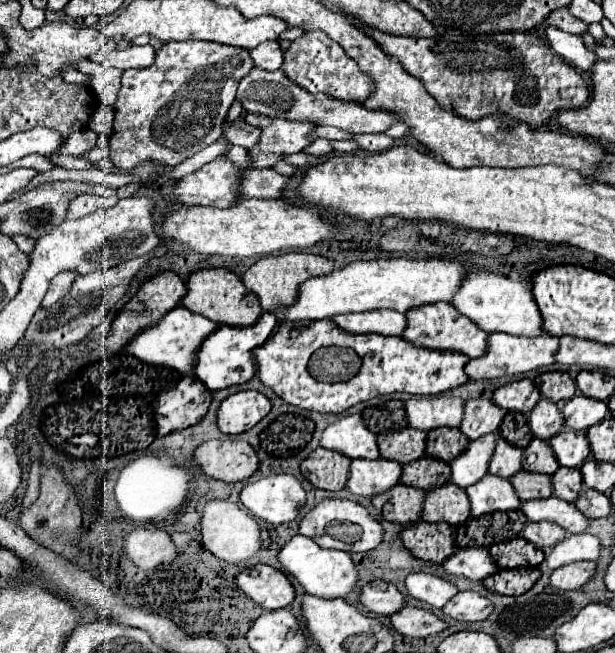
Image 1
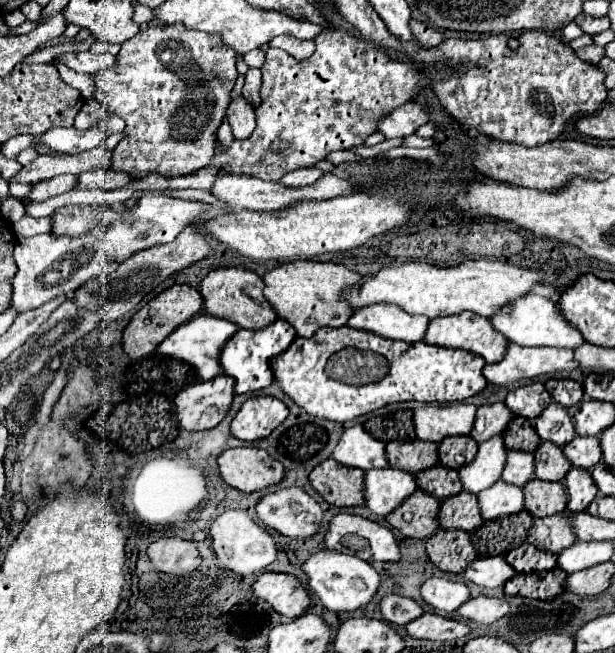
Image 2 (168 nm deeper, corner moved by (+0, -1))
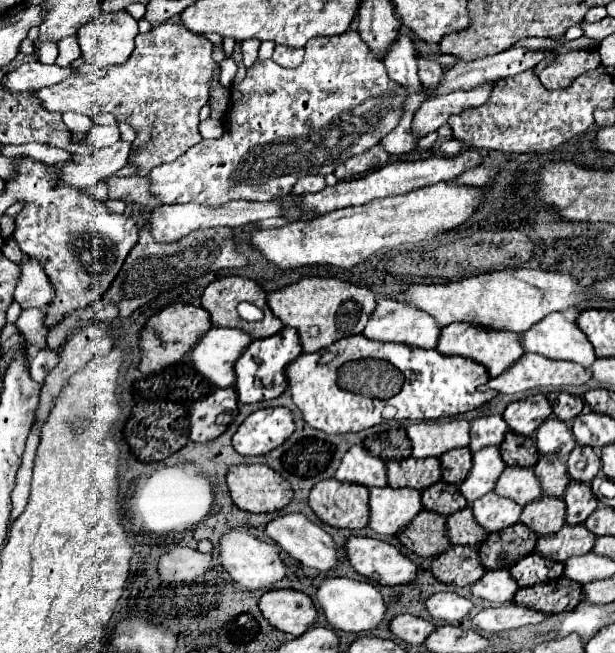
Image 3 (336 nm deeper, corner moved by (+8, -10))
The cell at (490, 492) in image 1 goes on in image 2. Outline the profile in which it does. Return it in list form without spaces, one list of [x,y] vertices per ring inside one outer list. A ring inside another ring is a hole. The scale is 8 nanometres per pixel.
[[[498,480],[490,488],[482,490],[476,498],[478,498],[480,514],[484,520],[494,520],[500,516],[516,514],[524,508],[522,488],[514,484],[506,484],[504,480]]]

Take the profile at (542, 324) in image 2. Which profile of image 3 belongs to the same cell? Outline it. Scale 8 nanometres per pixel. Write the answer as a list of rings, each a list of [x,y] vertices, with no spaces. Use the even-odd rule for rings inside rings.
[[[550,313],[530,331],[522,333],[522,345],[526,351],[548,359],[572,361],[582,367],[590,367],[596,361],[584,331],[576,321],[568,321],[562,313]]]

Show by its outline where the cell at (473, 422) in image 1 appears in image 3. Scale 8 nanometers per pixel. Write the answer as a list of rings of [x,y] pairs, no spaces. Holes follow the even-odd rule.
[[[488,415],[488,417],[474,419],[470,425],[472,425],[470,429],[470,435],[472,435],[470,451],[472,453],[488,445],[500,445],[508,431],[508,425],[500,415]]]

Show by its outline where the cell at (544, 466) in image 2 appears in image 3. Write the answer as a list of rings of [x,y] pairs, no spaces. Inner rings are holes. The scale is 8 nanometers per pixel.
[[[542,455],[538,465],[534,467],[534,473],[542,483],[544,495],[550,497],[562,497],[570,483],[566,463],[560,463],[556,455]]]

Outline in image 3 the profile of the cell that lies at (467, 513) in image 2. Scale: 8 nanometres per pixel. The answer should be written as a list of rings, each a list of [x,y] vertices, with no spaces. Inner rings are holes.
[[[466,507],[464,511],[458,511],[448,517],[448,537],[452,545],[480,545],[486,537],[486,531],[482,525],[478,525],[478,537],[476,537],[476,519],[472,515],[472,509]]]

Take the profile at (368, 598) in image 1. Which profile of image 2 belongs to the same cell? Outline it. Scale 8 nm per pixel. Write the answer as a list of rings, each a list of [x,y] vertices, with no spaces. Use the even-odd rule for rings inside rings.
[[[386,594],[380,600],[378,608],[380,608],[386,622],[398,624],[398,626],[408,624],[410,620],[418,618],[424,612],[412,598],[406,598],[406,596],[400,596],[400,594]]]

